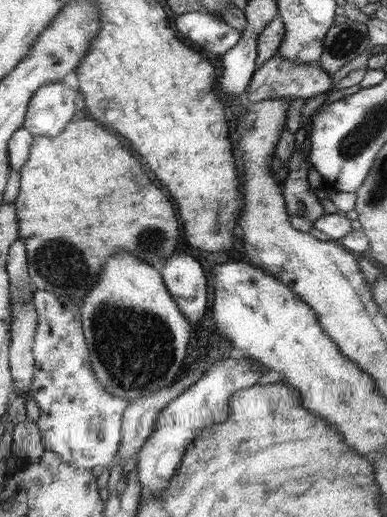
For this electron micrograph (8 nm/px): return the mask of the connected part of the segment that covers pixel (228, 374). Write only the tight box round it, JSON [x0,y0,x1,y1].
[136,358,268,495]

